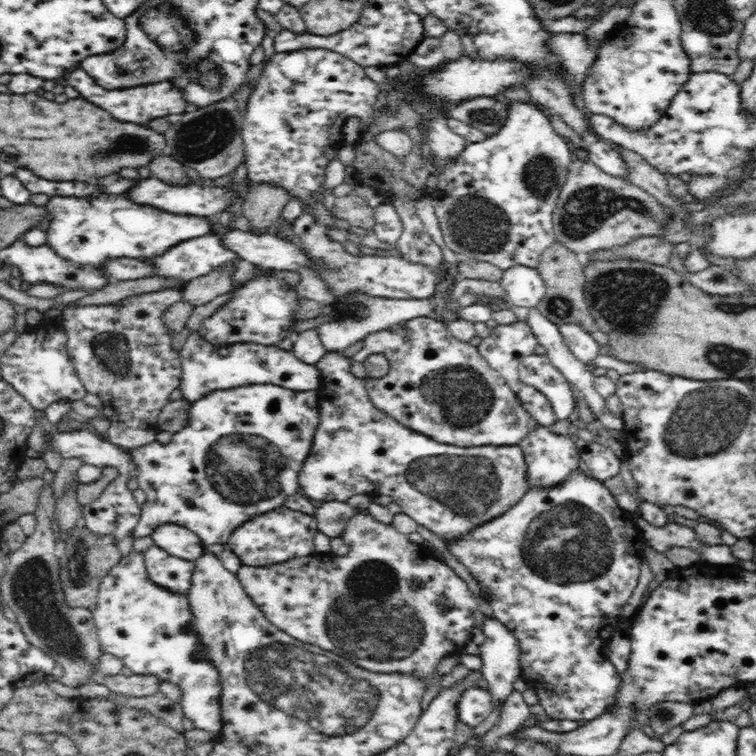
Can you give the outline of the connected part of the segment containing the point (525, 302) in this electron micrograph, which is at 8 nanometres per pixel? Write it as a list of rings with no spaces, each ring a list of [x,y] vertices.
[[[512,266],[503,270],[499,283],[507,294],[507,306],[534,308],[544,298],[545,282],[536,268]]]

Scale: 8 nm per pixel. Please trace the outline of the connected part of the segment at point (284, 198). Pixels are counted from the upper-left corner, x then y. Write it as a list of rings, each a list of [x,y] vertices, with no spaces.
[[[252,184],[242,205],[242,213],[251,225],[250,233],[268,233],[289,200],[290,193],[280,185]]]

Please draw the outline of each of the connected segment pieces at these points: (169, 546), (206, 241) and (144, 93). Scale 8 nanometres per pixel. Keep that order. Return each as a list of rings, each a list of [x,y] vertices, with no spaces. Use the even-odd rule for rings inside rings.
[[[178,524],[158,525],[151,537],[156,546],[181,560],[196,561],[205,550],[205,545],[195,532]]]
[[[216,231],[184,240],[183,243],[166,250],[162,256],[142,259],[142,261],[154,265],[156,275],[180,279],[186,284],[238,258],[234,251],[222,243],[220,233]]]
[[[74,69],[68,76],[68,84],[80,92],[84,100],[106,110],[118,121],[138,124],[146,127],[148,123],[157,118],[165,118],[171,114],[183,115],[186,113],[188,103],[184,101],[184,93],[174,87],[171,81],[157,82],[157,84],[139,85],[126,89],[104,89],[99,86],[84,69]]]

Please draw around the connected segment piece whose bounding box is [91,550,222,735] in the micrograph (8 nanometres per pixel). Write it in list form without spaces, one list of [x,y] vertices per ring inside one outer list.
[[[132,550],[110,570],[110,573],[101,580],[97,604],[91,611],[102,651],[117,656],[133,674],[156,675],[161,681],[172,683],[181,694],[180,704],[184,716],[192,720],[195,728],[207,730],[215,735],[220,732],[222,728],[222,709],[219,702],[222,694],[220,677],[217,668],[209,660],[198,658],[197,652],[203,646],[198,633],[194,633],[191,628],[191,621],[194,618],[190,612],[190,602],[187,596],[158,587],[150,580],[143,554]]]

